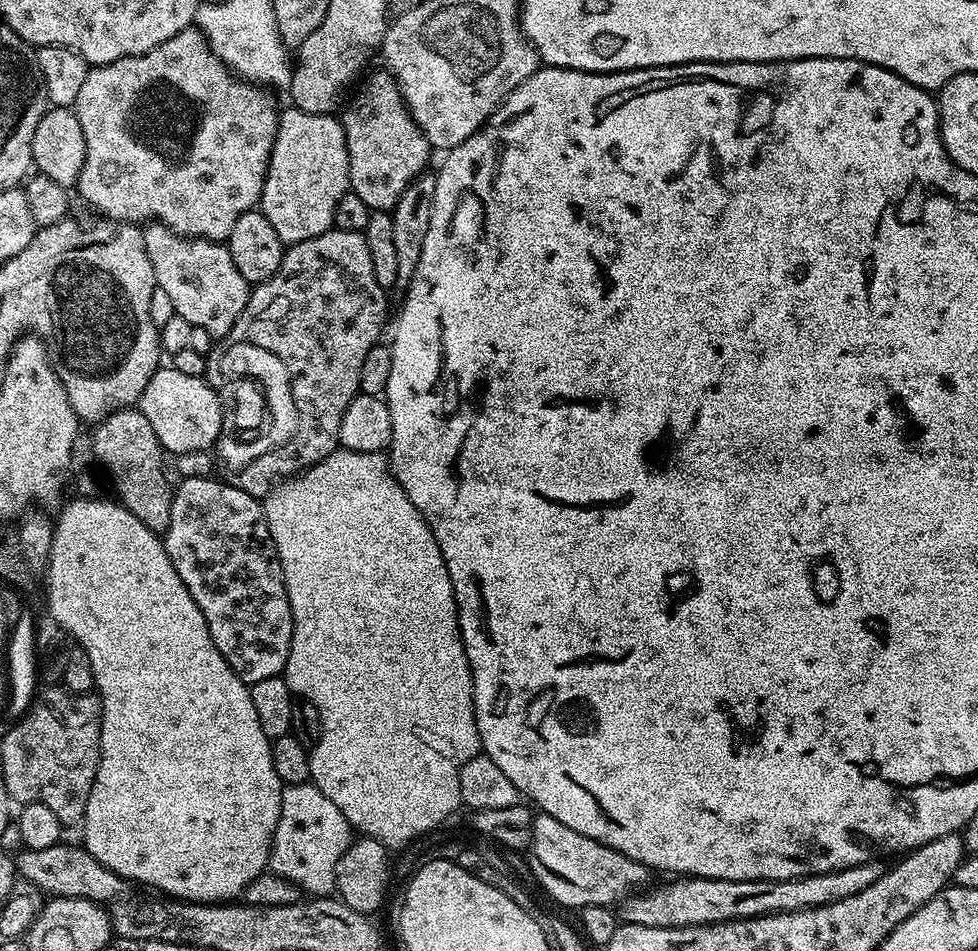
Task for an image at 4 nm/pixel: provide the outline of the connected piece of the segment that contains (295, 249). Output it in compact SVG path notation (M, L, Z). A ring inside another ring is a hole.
M335 227L318 234L318 238L291 245L284 253L280 269L266 282L255 285L249 291L246 310L242 310L238 322L234 322L230 334L221 339L218 346L232 348L239 346L240 342L254 342L258 350L272 354L284 368L288 394L296 394L298 398L302 426L306 432L300 432L296 438L286 438L288 448L260 458L242 474L238 487L246 490L246 494L257 498L267 497L274 482L313 468L331 452L337 451L342 414L346 414L346 406L350 406L352 399L360 392L362 361L366 353L382 340L380 331L384 328L384 315L388 312L388 300L384 296L387 296L386 290L378 286L378 278L374 278L374 262L370 262L370 246L364 233L347 232Z

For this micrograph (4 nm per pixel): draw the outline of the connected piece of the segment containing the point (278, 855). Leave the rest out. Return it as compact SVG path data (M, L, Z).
M311 782L287 785L282 794L279 821L272 837L272 851L268 853L271 871L295 884L301 893L316 898L327 897L336 887L339 860L354 841L352 827L338 806Z

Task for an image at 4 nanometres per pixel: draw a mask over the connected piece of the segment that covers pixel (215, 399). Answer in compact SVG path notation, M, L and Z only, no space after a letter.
M161 366L146 382L146 390L140 396L140 413L150 422L165 453L204 452L219 441L224 431L224 409L220 393L208 385L204 376L191 376Z

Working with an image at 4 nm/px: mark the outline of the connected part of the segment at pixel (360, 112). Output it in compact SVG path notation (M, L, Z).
M379 70L360 88L360 93L348 104L348 109L342 115L344 133L346 134L346 150L350 158L350 190L366 202L373 212L386 212L395 208L402 194L410 187L412 181L425 171L428 164L430 145L424 136L424 131L416 125L414 118L404 105L404 99L396 79L387 71Z

